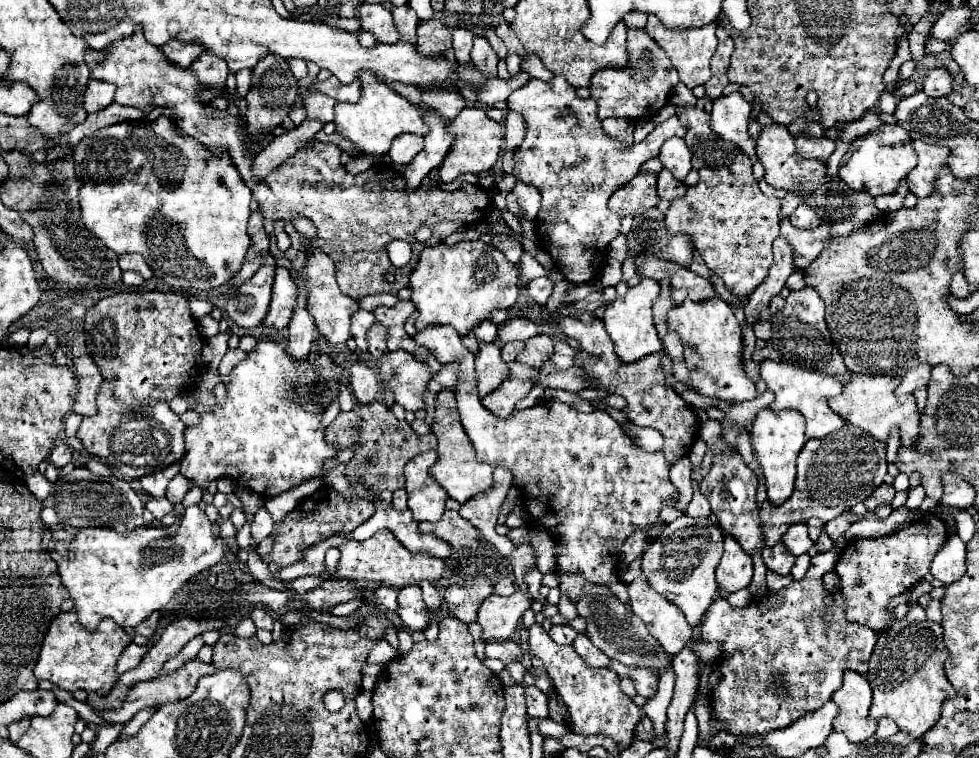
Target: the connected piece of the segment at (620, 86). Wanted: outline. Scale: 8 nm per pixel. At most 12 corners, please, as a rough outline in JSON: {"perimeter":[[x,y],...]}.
{"perimeter":[[644,32],[628,66],[592,76],[598,118],[644,120],[668,104],[678,74]]}

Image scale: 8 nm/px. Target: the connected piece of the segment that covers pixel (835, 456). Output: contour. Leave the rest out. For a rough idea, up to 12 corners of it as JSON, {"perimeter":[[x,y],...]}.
{"perimeter":[[844,424],[798,454],[796,488],[760,506],[780,528],[828,522],[884,482],[886,444]]}

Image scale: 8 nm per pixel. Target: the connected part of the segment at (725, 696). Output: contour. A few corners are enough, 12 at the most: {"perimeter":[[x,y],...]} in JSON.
{"perimeter":[[834,550],[700,626],[712,710],[734,736],[824,706],[878,636],[824,590]]}

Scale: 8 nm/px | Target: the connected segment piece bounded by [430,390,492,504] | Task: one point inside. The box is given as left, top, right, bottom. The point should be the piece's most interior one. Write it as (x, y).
(457, 470)

